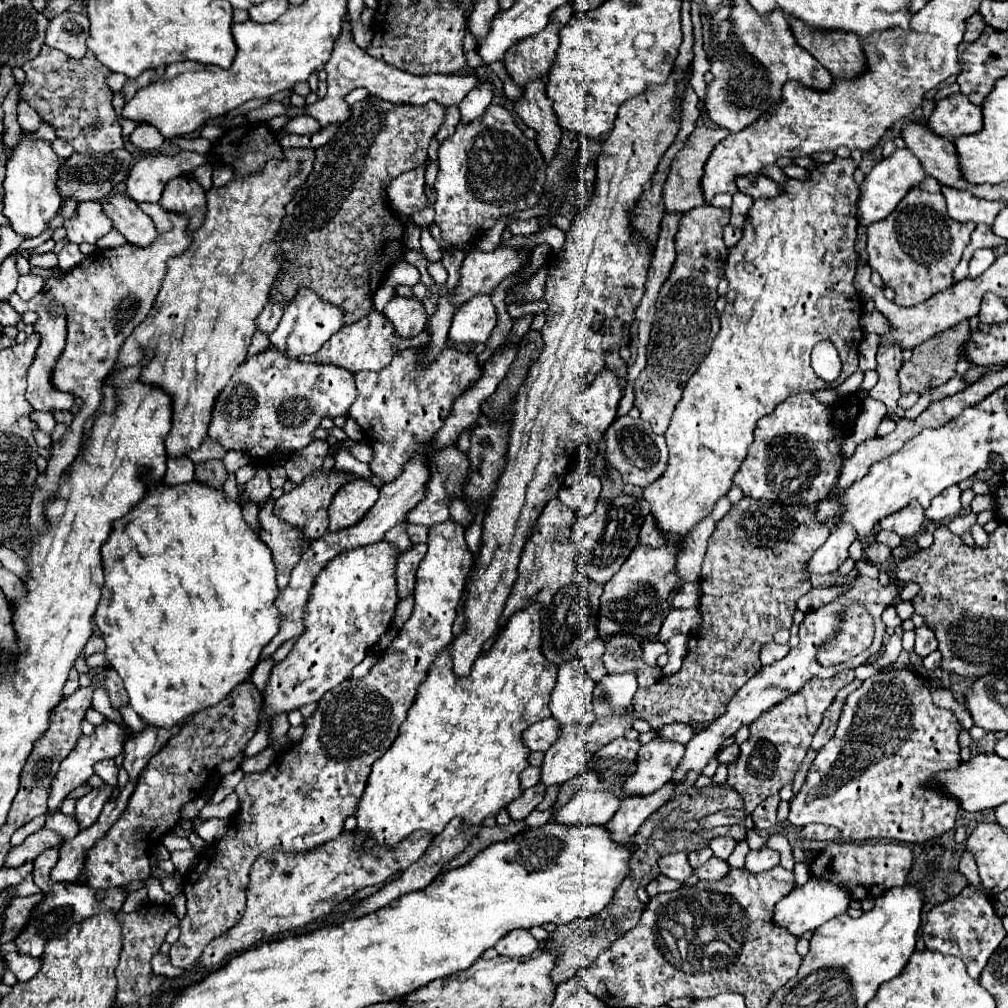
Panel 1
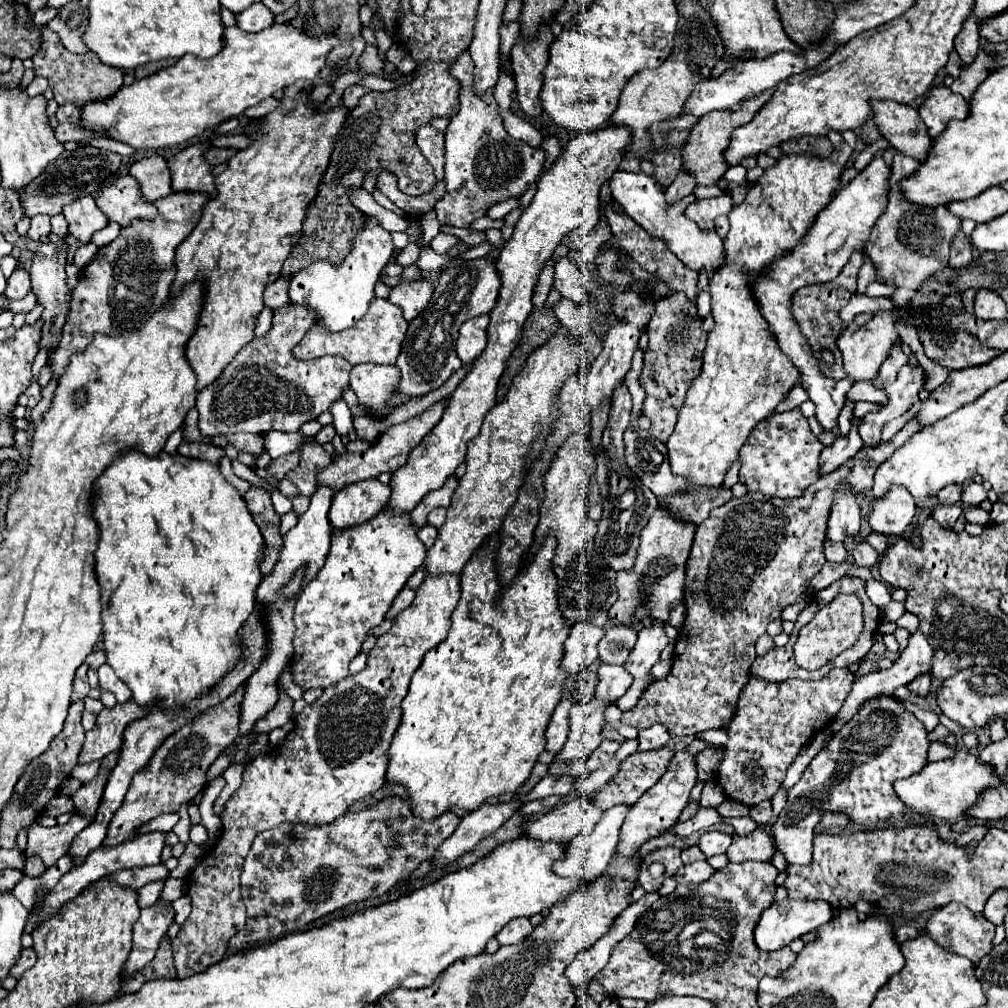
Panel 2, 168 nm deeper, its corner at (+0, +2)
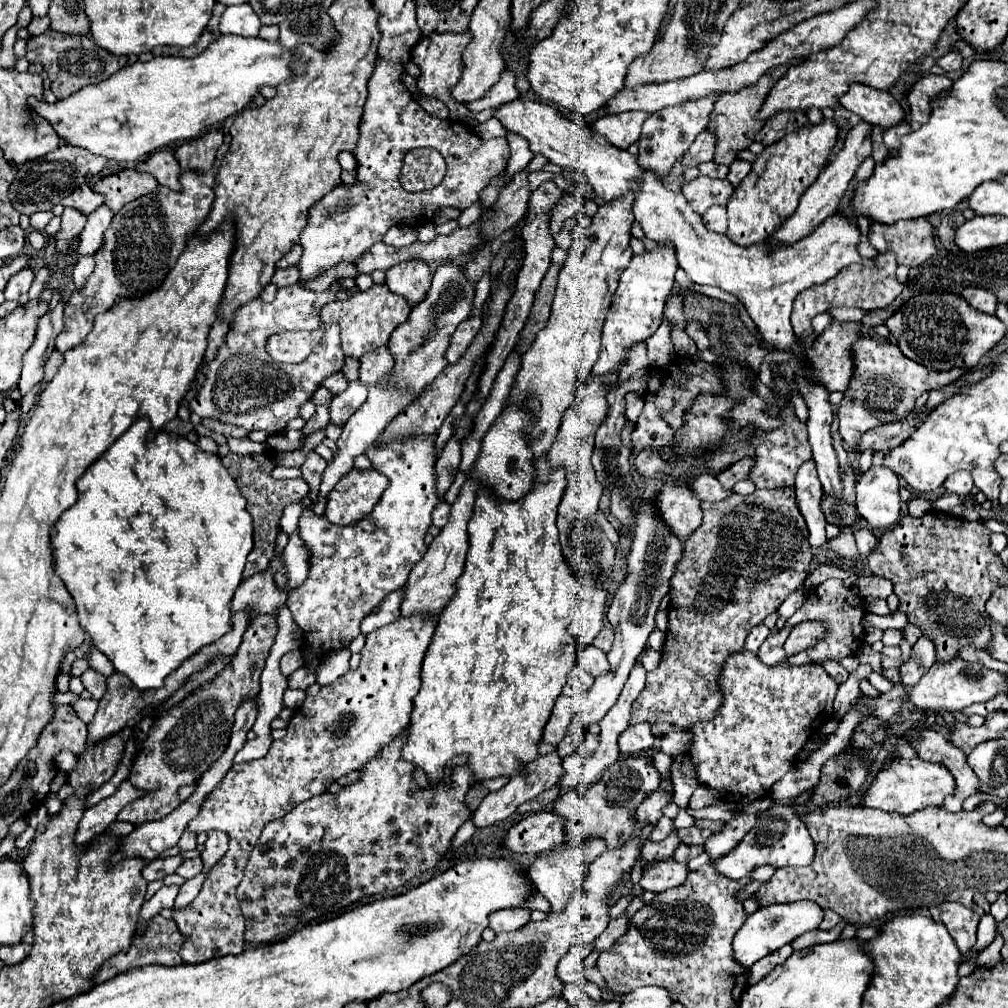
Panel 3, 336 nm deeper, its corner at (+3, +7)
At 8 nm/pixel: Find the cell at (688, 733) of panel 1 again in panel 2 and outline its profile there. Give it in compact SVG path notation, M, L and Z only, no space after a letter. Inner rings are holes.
M652 725L648 729L638 731L638 751L652 751L660 749L668 743L670 733L662 725Z

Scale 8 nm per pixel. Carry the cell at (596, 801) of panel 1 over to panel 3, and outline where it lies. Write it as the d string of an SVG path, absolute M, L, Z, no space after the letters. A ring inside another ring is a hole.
M553 810L525 816L507 832L505 846L515 854L539 854L565 842L565 822Z

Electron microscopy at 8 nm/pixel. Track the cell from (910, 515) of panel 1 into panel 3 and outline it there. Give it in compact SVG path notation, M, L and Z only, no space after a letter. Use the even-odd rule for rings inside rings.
M869 468L857 484L857 510L871 528L891 528L901 516L899 478L891 470Z

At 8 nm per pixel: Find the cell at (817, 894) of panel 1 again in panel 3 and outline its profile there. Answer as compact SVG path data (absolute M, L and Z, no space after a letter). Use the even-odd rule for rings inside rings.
M791 902L791 904L771 904L759 908L755 914L747 918L747 922L739 928L733 940L733 952L735 960L743 966L753 966L759 958L771 954L773 950L793 942L797 936L815 930L823 920L823 908L815 906L815 902Z

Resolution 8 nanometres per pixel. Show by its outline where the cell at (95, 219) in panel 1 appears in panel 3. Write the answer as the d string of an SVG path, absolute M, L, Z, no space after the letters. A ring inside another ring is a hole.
M83 184L81 188L77 188L73 194L69 194L67 198L61 200L63 206L69 206L69 208L75 208L79 212L83 212L85 216L89 216L93 210L97 210L101 204L103 204L103 196L93 192L87 184Z

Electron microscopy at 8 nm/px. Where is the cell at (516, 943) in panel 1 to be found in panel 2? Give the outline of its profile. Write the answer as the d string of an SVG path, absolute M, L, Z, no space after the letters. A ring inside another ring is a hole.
M512 919L510 923L506 923L506 927L502 927L502 931L498 931L496 939L500 941L500 945L514 945L526 939L530 933L532 933L530 919Z

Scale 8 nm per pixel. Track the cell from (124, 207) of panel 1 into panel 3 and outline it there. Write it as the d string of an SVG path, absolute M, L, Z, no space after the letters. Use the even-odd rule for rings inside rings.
M121 170L117 174L101 178L93 186L93 190L105 196L105 204L113 212L119 212L127 202L133 202L133 198L141 198L143 194L153 194L157 186L159 184L151 174L141 174L135 170Z

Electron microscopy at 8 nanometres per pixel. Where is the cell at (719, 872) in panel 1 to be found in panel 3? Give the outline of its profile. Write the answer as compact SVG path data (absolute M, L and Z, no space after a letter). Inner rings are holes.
M671 858L661 860L655 866L645 866L643 878L641 878L641 888L653 890L653 892L663 892L663 890L683 884L687 874L689 874L687 864L679 864Z

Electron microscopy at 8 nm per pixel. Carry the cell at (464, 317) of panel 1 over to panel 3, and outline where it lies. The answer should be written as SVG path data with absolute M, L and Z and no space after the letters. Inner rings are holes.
M471 316L471 318L467 318L465 322L461 322L457 326L457 330L451 336L451 344L447 348L447 356L445 356L449 364L455 364L463 356L463 352L469 348L469 344L473 342L473 338L481 330L481 326L483 326L481 316Z

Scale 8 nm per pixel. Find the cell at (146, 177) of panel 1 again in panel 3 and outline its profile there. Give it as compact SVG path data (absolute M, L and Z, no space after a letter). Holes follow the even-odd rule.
M167 150L153 152L149 158L139 162L135 166L135 170L151 174L161 186L167 186L171 190L179 190L181 188L181 184L179 184L179 172L181 172L179 170L179 162Z

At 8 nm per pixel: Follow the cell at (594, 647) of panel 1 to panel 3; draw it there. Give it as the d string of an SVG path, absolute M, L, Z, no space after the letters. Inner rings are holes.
M575 662L573 670L569 672L569 678L567 678L567 684L563 688L563 694L565 696L573 696L573 694L579 694L579 692L587 692L591 686L593 686L593 676L587 674L583 668L579 668L579 664Z

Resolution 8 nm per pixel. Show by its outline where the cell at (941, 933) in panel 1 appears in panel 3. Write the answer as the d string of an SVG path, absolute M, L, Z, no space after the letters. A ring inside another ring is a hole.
M943 902L935 908L931 908L931 918L935 922L941 922L947 926L949 934L953 936L957 948L963 954L975 946L979 914L973 912L971 908L957 904L957 902Z

